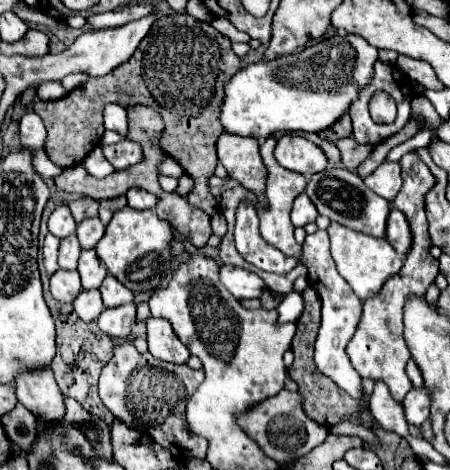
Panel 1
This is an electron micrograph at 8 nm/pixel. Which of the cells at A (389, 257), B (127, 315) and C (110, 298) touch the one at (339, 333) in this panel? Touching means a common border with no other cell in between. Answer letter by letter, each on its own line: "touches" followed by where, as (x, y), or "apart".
A: touches (338, 271)
B: apart
C: apart

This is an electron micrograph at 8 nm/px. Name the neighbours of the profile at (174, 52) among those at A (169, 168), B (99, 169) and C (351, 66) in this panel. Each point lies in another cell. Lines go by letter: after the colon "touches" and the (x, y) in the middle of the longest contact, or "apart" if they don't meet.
A: touches (177, 162)
B: touches (88, 153)
C: touches (222, 99)

